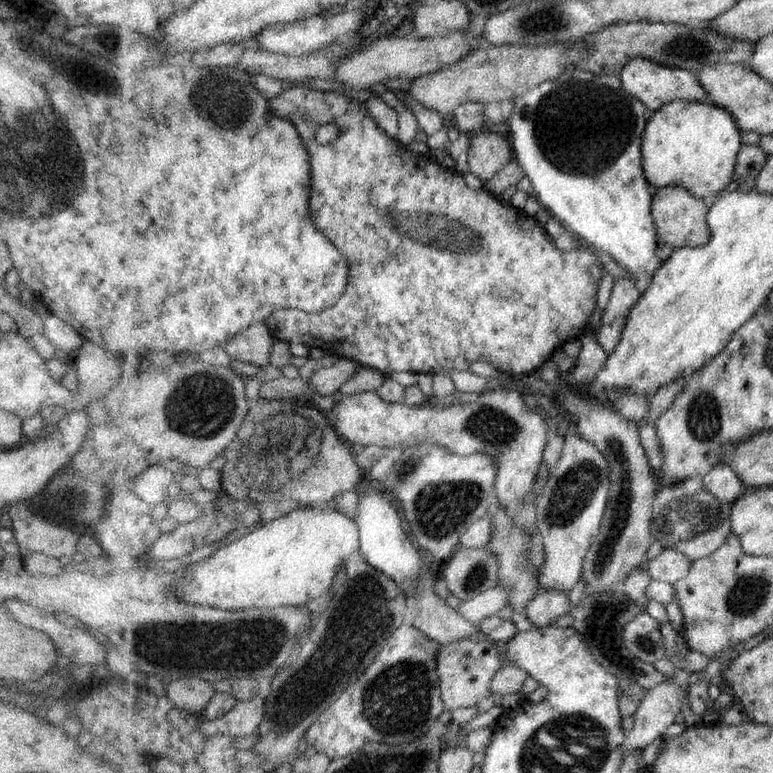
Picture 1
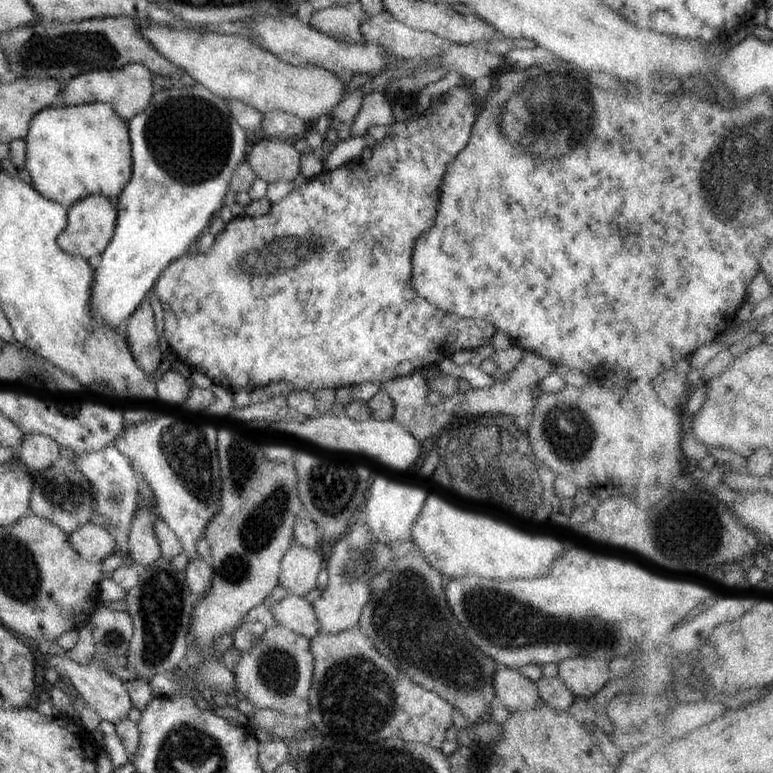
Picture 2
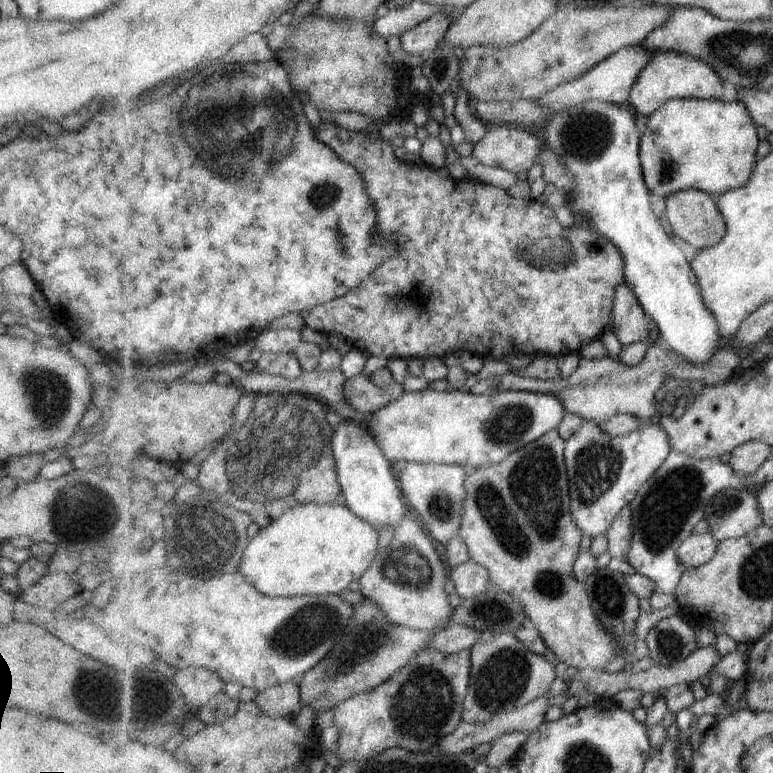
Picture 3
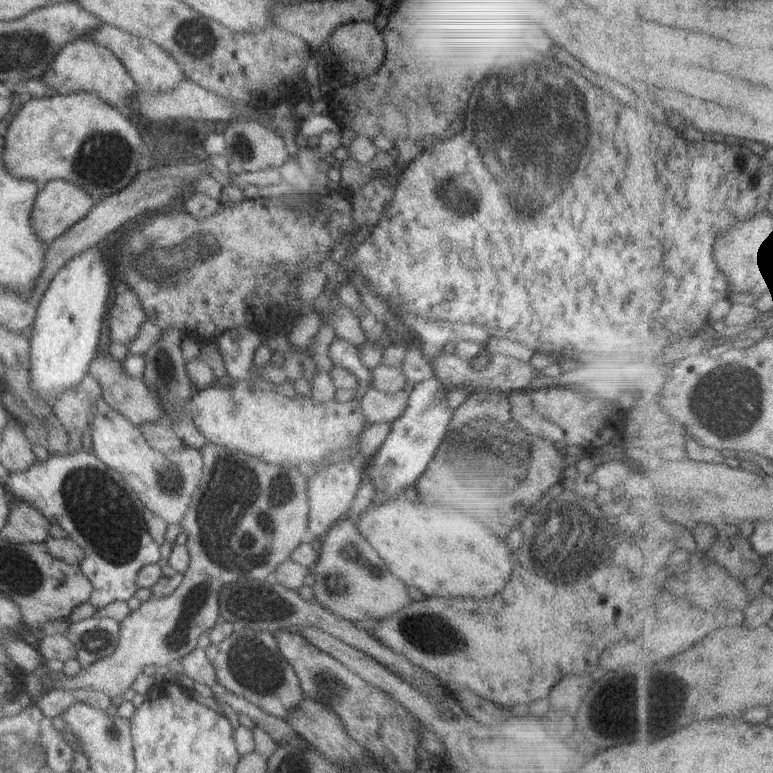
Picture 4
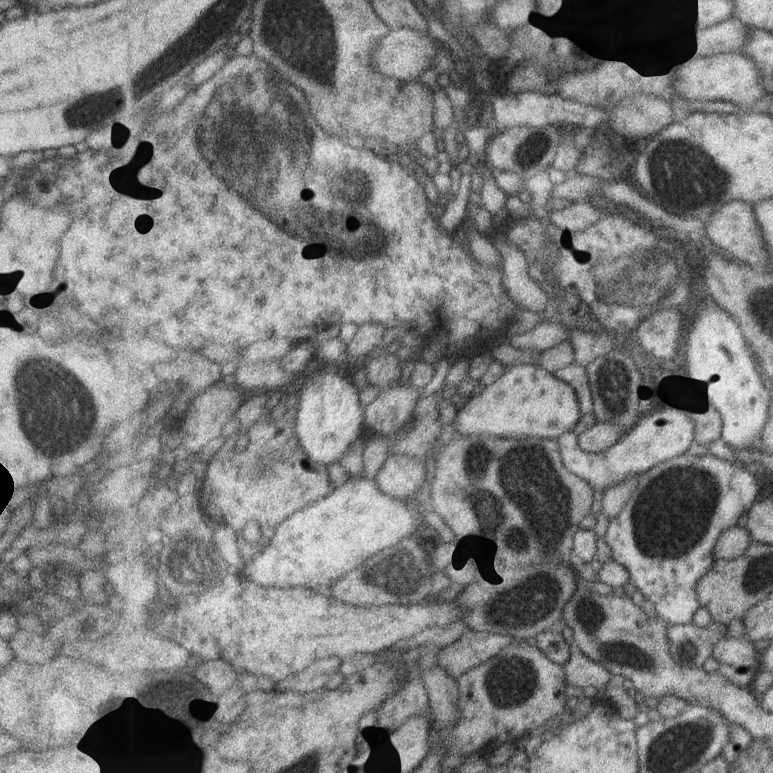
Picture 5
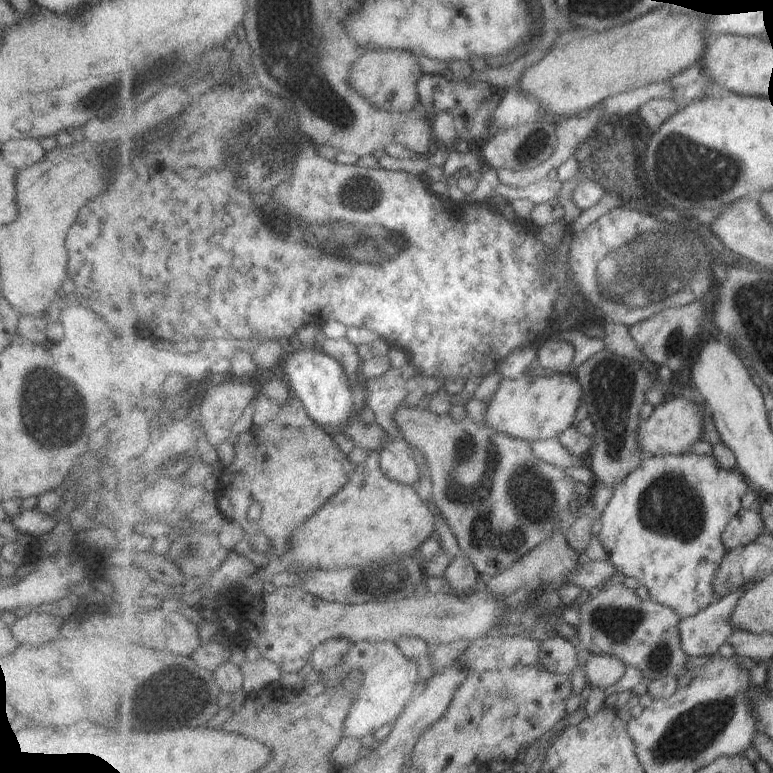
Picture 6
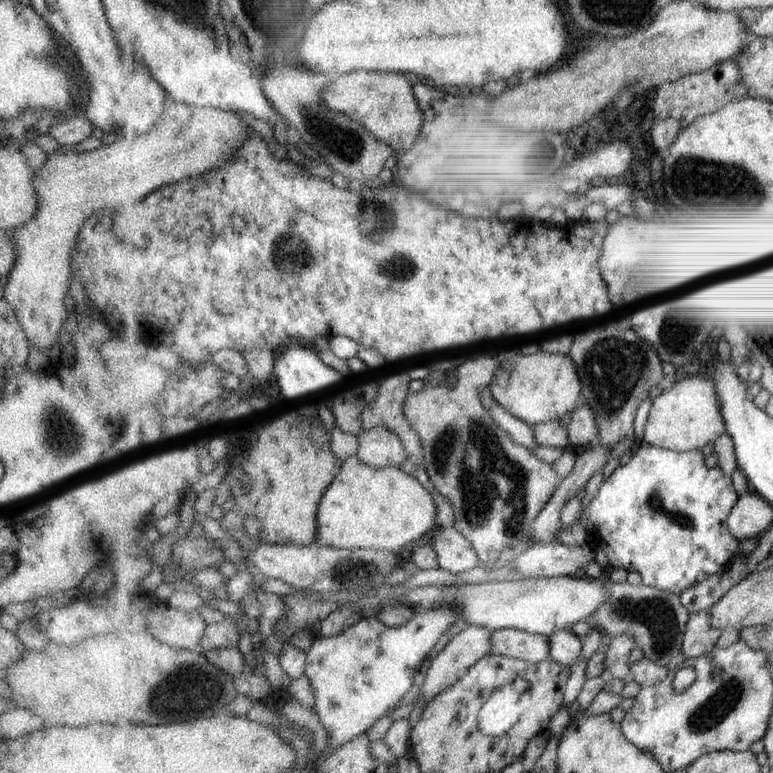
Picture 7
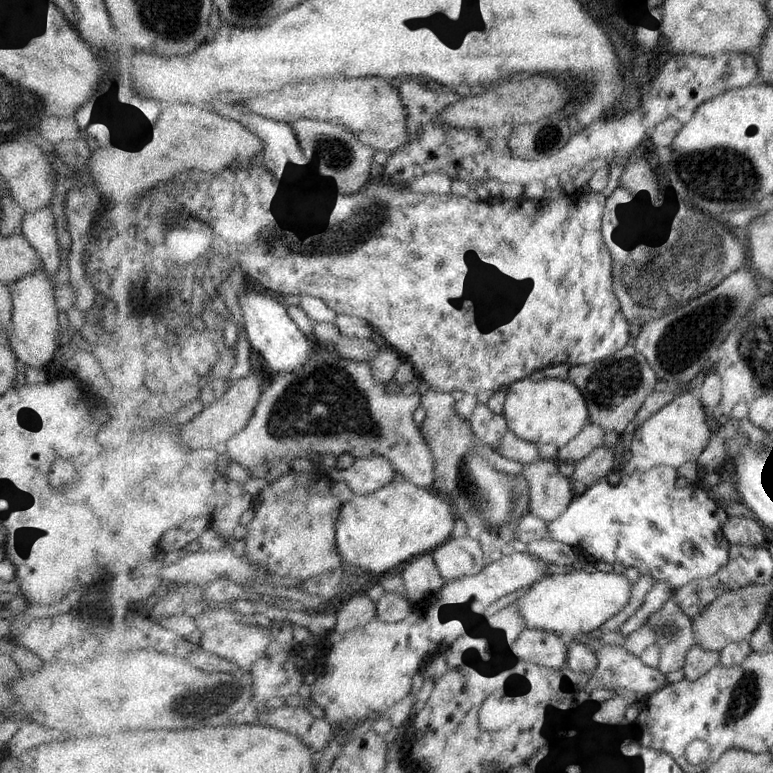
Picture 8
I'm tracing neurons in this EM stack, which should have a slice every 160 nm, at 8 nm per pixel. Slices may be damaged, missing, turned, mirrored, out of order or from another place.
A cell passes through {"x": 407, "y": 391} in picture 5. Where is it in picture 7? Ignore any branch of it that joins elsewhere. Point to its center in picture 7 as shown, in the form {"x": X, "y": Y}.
{"x": 497, "y": 488}

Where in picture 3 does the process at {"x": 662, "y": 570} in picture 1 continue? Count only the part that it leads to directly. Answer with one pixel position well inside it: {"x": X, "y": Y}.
{"x": 697, "y": 551}

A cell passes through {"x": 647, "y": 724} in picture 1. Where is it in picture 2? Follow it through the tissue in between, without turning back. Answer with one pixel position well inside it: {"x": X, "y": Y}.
{"x": 105, "y": 695}

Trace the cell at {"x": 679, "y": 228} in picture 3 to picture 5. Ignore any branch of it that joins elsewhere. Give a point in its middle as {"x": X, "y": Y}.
{"x": 735, "y": 229}

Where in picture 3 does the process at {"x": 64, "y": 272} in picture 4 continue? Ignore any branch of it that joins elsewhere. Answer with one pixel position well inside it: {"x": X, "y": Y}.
{"x": 600, "y": 145}

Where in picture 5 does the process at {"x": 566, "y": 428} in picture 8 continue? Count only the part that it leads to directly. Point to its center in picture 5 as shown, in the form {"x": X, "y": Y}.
{"x": 529, "y": 402}

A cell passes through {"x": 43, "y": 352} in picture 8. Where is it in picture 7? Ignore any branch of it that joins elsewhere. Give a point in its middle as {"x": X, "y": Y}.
{"x": 70, "y": 186}

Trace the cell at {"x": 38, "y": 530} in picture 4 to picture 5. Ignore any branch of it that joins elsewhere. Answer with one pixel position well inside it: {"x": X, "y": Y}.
{"x": 767, "y": 522}

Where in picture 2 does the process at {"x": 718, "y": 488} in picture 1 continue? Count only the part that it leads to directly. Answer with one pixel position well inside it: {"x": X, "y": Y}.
{"x": 36, "y": 454}

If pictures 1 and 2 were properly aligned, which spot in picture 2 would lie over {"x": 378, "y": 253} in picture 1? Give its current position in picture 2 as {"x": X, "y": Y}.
{"x": 389, "y": 254}

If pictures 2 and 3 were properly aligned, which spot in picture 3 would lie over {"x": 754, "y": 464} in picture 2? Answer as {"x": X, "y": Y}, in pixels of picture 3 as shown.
{"x": 15, "y": 449}

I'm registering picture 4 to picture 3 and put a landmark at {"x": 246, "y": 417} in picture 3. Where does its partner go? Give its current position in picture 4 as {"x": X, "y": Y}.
{"x": 525, "y": 417}

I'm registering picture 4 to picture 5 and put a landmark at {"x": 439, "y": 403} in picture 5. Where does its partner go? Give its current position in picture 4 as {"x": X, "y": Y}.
{"x": 323, "y": 409}

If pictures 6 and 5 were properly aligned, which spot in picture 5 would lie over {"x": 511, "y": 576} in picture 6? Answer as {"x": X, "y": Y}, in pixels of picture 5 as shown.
{"x": 516, "y": 571}

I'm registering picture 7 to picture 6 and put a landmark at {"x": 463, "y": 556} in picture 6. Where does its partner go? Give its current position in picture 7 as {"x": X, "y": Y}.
{"x": 459, "y": 544}

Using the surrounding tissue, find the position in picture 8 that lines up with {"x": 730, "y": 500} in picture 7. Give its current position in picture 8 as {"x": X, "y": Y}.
{"x": 714, "y": 511}

